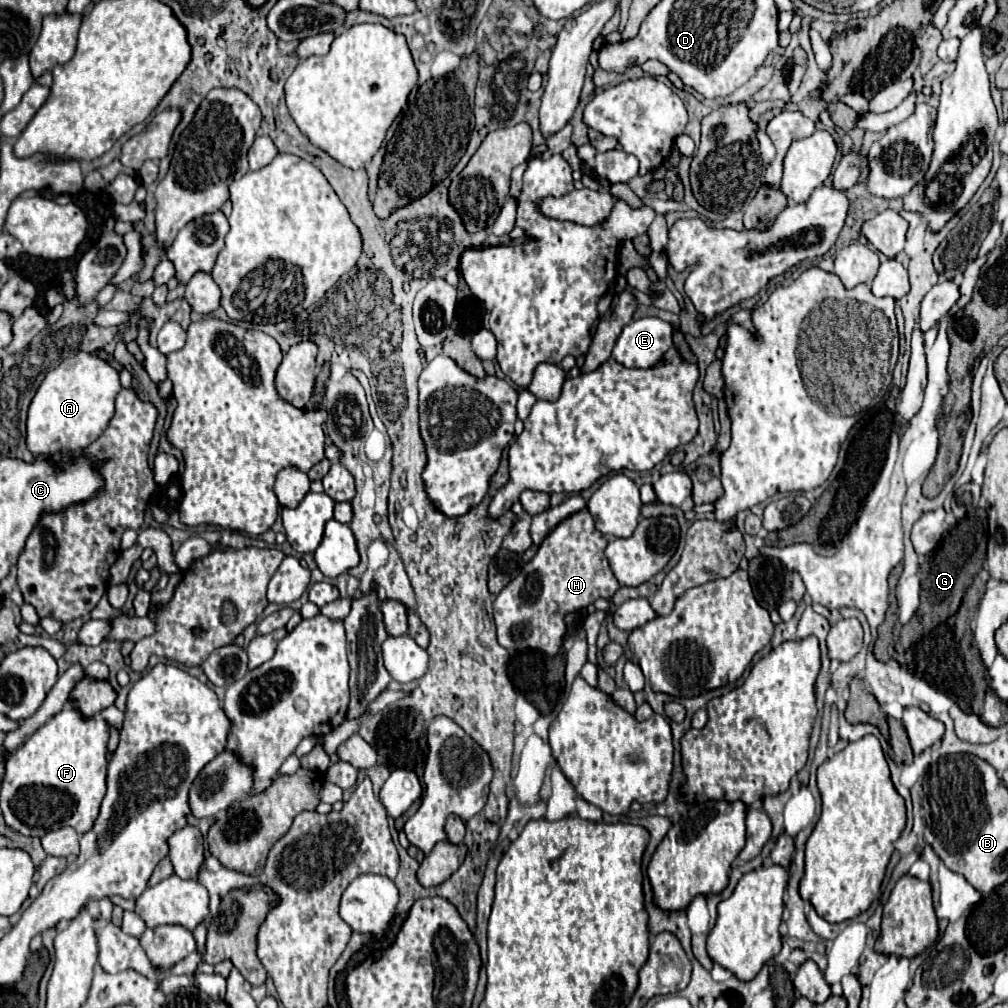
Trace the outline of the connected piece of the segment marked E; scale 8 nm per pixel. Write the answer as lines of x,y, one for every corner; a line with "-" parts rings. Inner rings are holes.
642,317
630,321
612,351
612,357
624,367
648,369
654,367
672,343
672,325
658,317

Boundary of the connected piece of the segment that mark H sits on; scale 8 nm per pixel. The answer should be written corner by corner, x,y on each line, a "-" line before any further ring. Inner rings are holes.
586,509
574,513
568,519
564,519
562,523
558,523
556,529
552,529
548,533
548,537
542,541
534,559
530,563
526,563
522,567
520,575
514,581
510,581
496,595
494,621
498,627
498,643
512,651
538,649
538,651
544,651
546,655
556,655
562,647
562,637
566,633
564,615
582,611
600,597
610,599
616,593
616,589
620,587
620,583
616,581
616,577
608,565
608,559
604,555
606,545
608,545
608,539
594,527
594,519

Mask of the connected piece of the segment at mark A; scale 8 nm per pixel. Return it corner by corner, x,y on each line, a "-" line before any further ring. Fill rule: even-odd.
76,353
46,373
28,407
26,447
34,455
78,451
96,441
114,417
114,399
120,391
118,371
92,353

